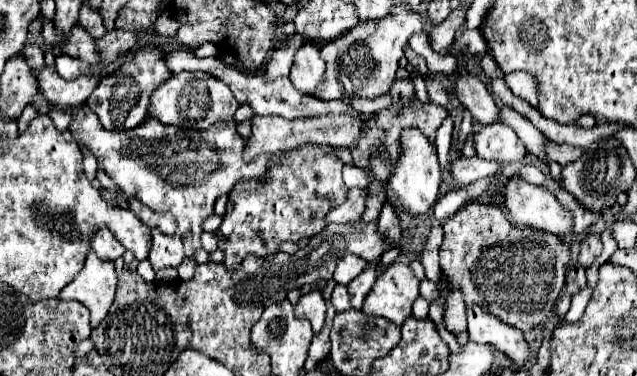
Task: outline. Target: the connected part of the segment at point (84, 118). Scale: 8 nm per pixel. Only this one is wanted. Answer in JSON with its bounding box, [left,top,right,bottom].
[69,104,287,270]

